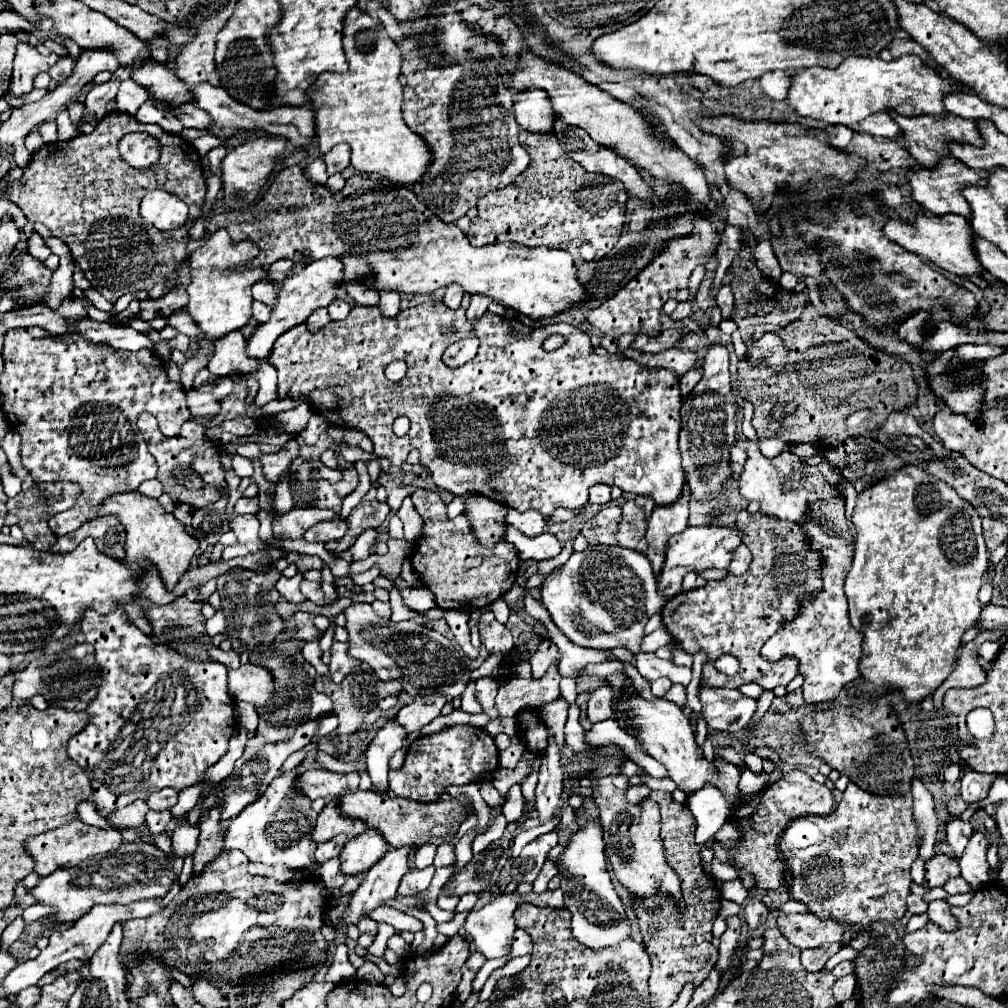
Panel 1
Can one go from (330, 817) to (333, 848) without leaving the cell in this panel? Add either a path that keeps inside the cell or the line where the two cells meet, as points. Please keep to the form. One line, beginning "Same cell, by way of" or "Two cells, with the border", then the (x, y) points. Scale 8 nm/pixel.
Two cells, with the border (318, 845), (323, 842), (328, 842), (329, 840), (331, 840), (331, 838), (336, 838), (338, 835), (341, 834), (347, 835), (348, 838)

